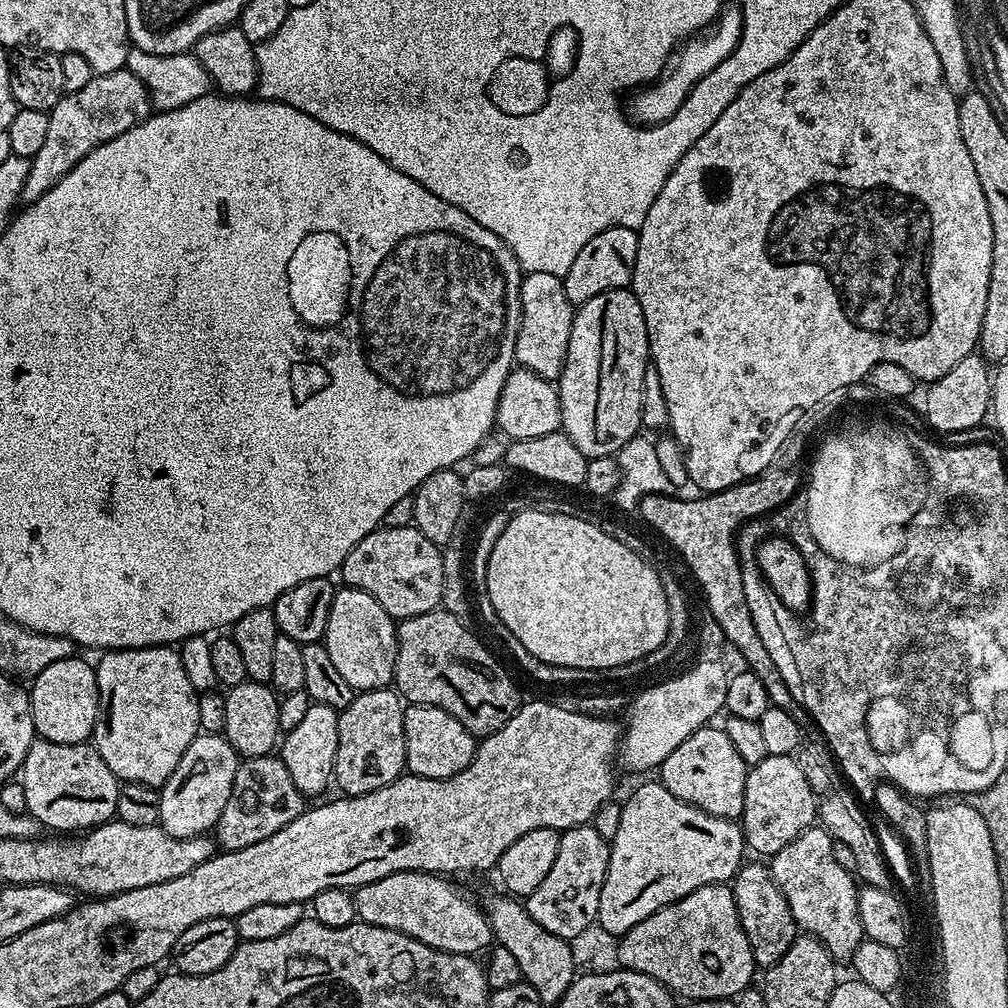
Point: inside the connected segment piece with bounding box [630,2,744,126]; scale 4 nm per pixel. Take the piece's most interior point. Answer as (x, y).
(699, 55)

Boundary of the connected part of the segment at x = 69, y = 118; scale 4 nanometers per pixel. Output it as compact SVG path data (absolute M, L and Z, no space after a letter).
M127 67L101 76L93 74L90 82L86 82L86 86L82 86L82 90L74 90L65 94L48 113L50 127L46 133L42 150L38 150L38 154L31 157L32 165L30 174L26 174L23 199L31 202L42 198L42 194L46 194L46 190L53 188L75 164L82 162L82 158L86 158L86 154L90 154L90 150L110 142L110 138L118 138L118 134L126 134L126 130L138 126L143 120L148 119L152 111L152 99L148 97L146 86L142 86L142 82L138 82L138 78L134 78L134 74L130 74Z

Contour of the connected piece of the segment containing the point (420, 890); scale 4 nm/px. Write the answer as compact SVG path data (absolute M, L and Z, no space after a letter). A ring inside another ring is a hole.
M395 872L386 878L378 878L378 882L363 884L355 889L356 915L365 924L401 932L434 950L453 952L463 956L480 954L476 953L480 951L483 953L494 940L485 909L481 905L479 908L466 893L459 892L448 880L451 879L430 872Z

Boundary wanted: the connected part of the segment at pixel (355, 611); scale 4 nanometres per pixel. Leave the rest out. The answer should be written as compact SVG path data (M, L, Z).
M347 586L336 588L322 643L326 654L334 661L334 667L357 693L386 688L395 681L396 626L393 616L382 610L370 594Z

